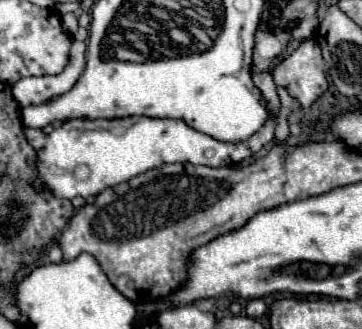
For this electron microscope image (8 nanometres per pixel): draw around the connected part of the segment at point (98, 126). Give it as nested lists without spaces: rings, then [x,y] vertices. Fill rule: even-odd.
[[[252,73],[252,81],[266,99],[268,121],[250,139],[238,143],[224,143],[212,139],[188,127],[182,119],[152,119],[152,117],[124,117],[110,121],[74,119],[74,121],[64,121],[50,135],[44,135],[42,131],[36,129],[26,129],[24,131],[26,139],[38,153],[38,171],[40,171],[38,183],[46,183],[46,187],[56,197],[72,199],[76,195],[80,197],[98,195],[100,191],[124,183],[140,173],[146,173],[148,169],[160,167],[162,163],[188,161],[192,165],[212,165],[212,167],[240,163],[242,159],[258,153],[264,145],[268,145],[268,141],[272,141],[276,129],[276,115],[280,111],[280,99],[272,75]]]

